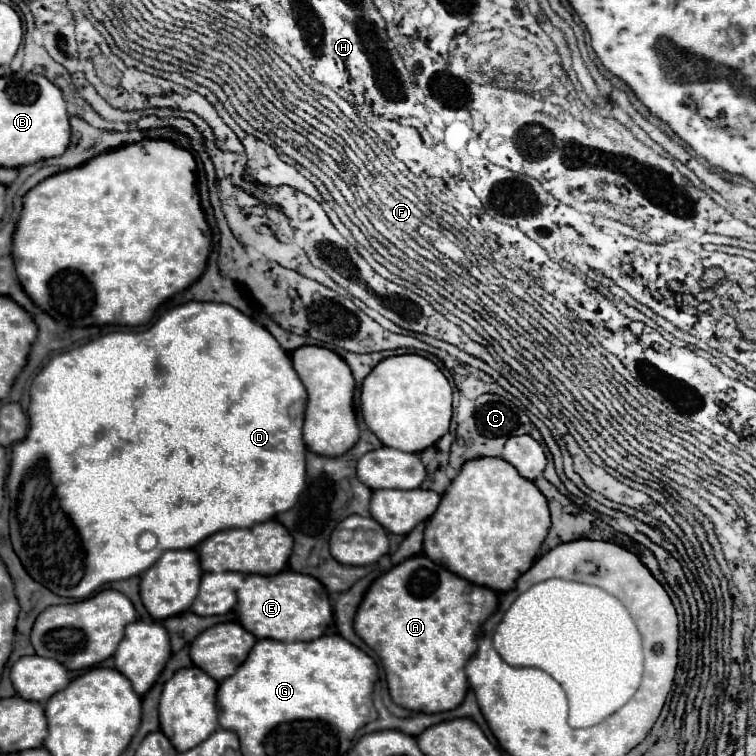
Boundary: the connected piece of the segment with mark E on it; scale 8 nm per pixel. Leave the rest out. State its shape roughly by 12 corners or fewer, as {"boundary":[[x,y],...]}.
{"boundary":[[243,574],[239,624],[255,638],[315,640],[333,622],[307,574]]}

